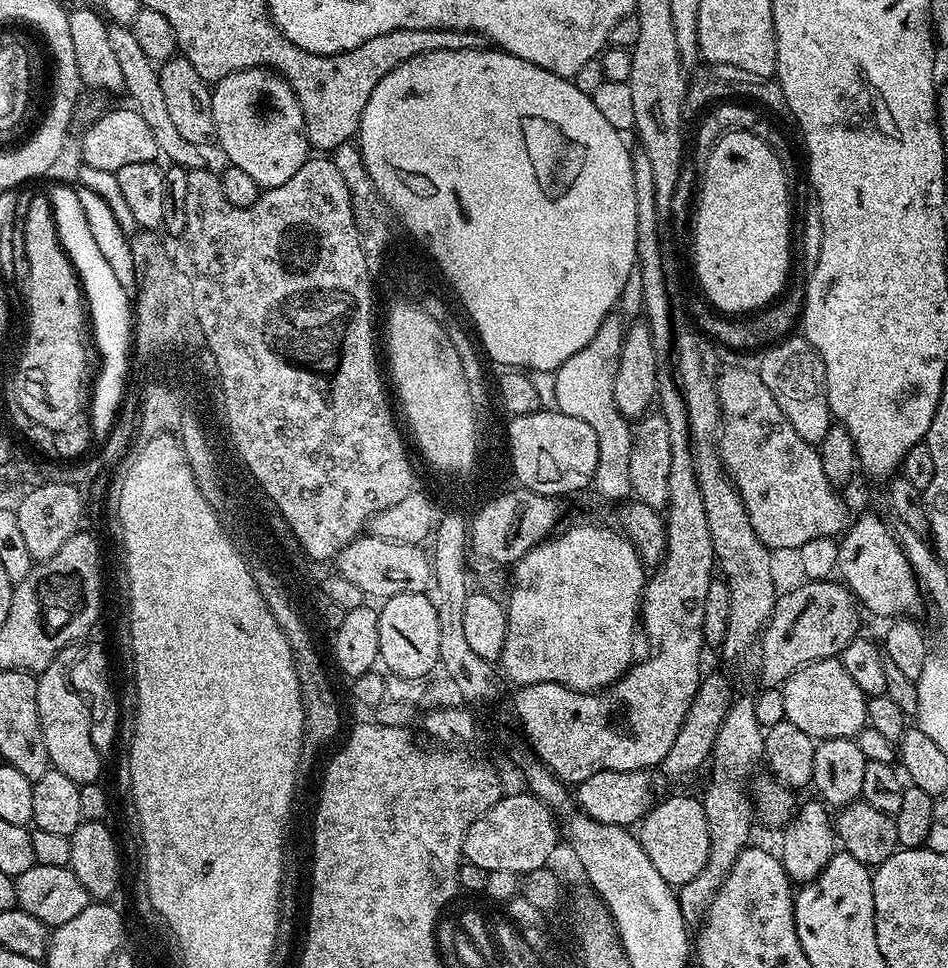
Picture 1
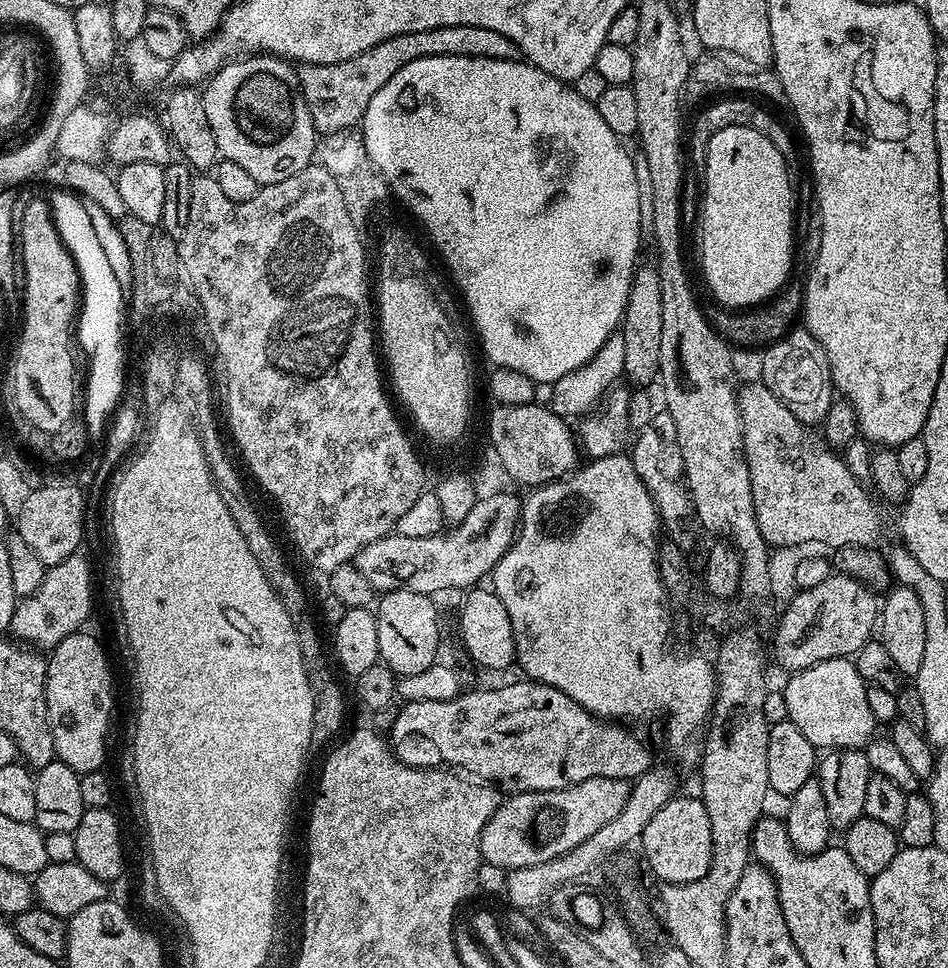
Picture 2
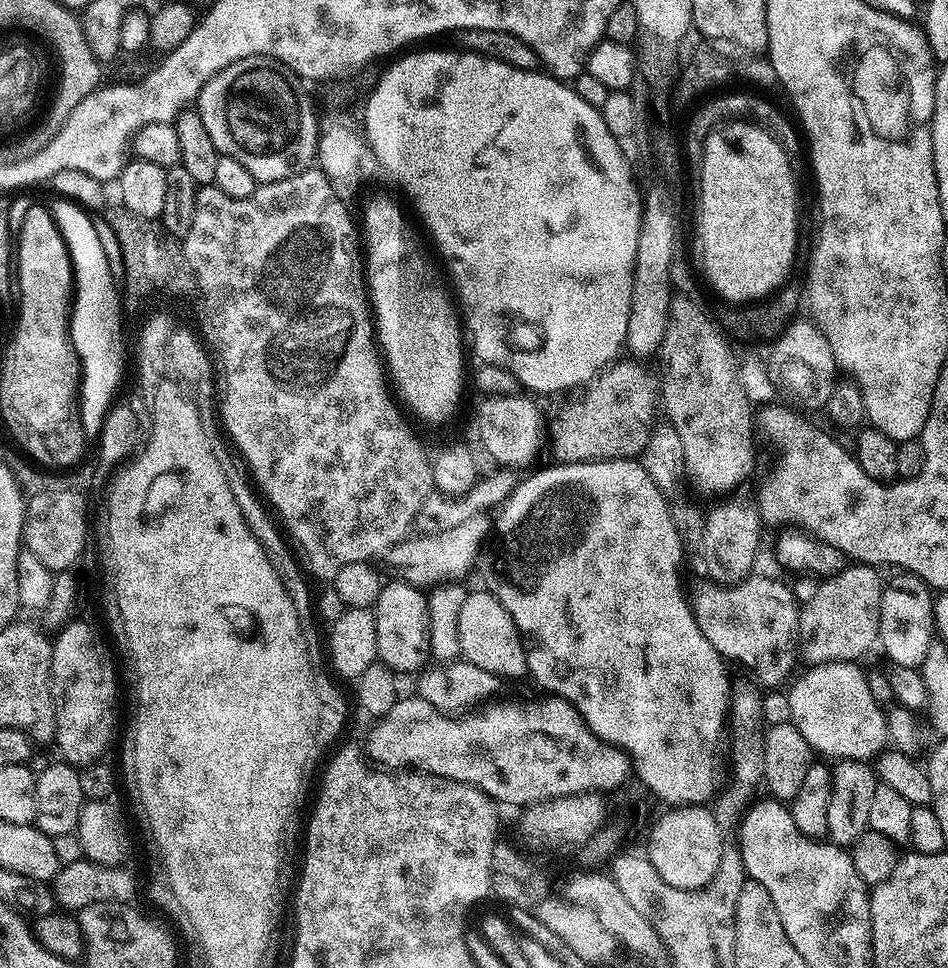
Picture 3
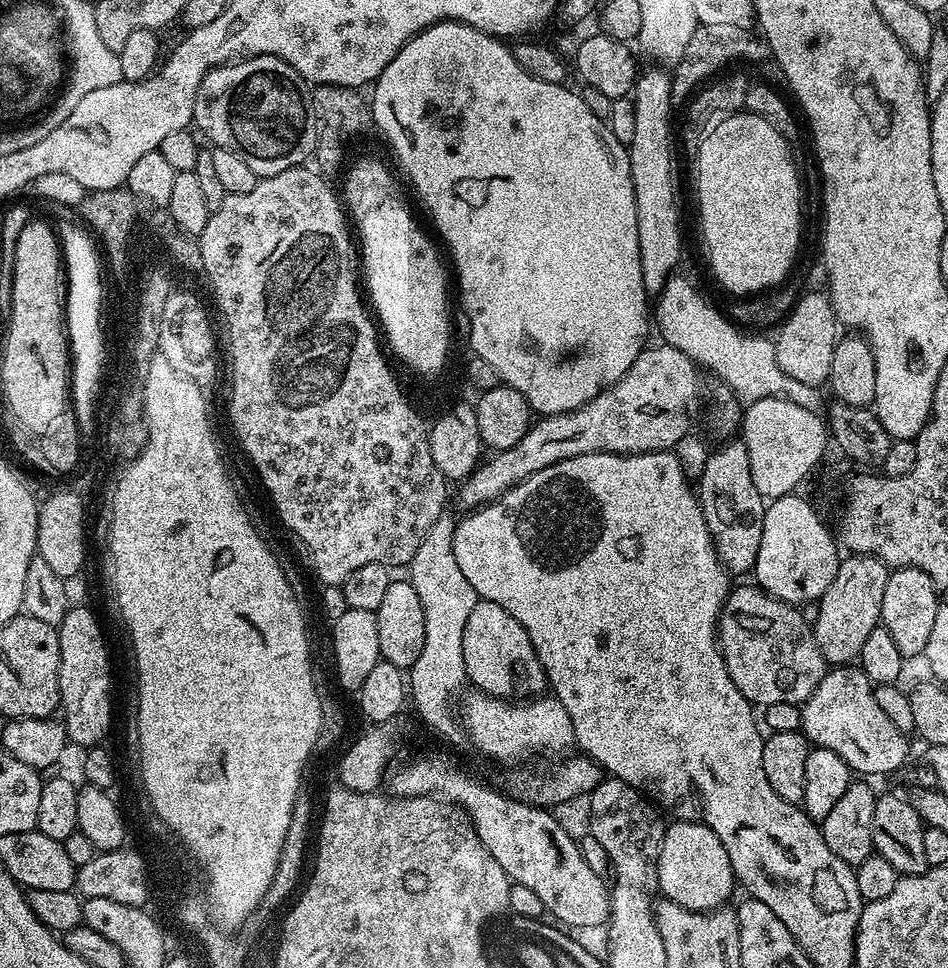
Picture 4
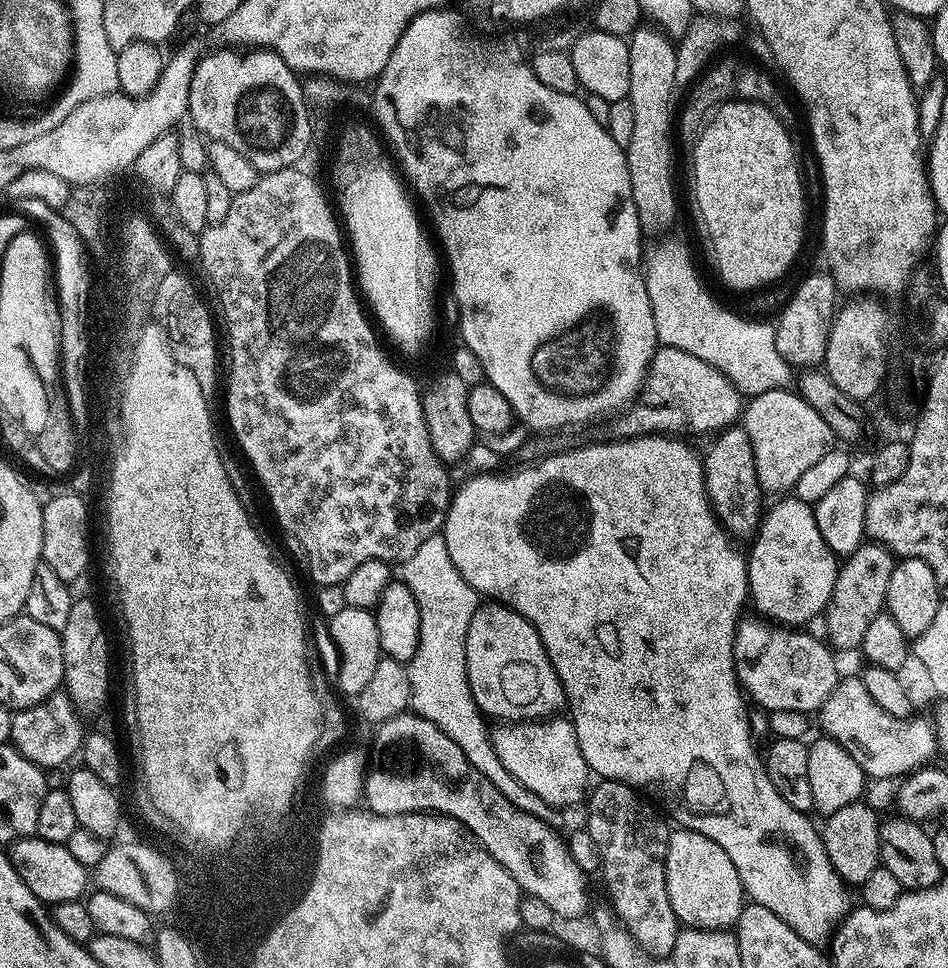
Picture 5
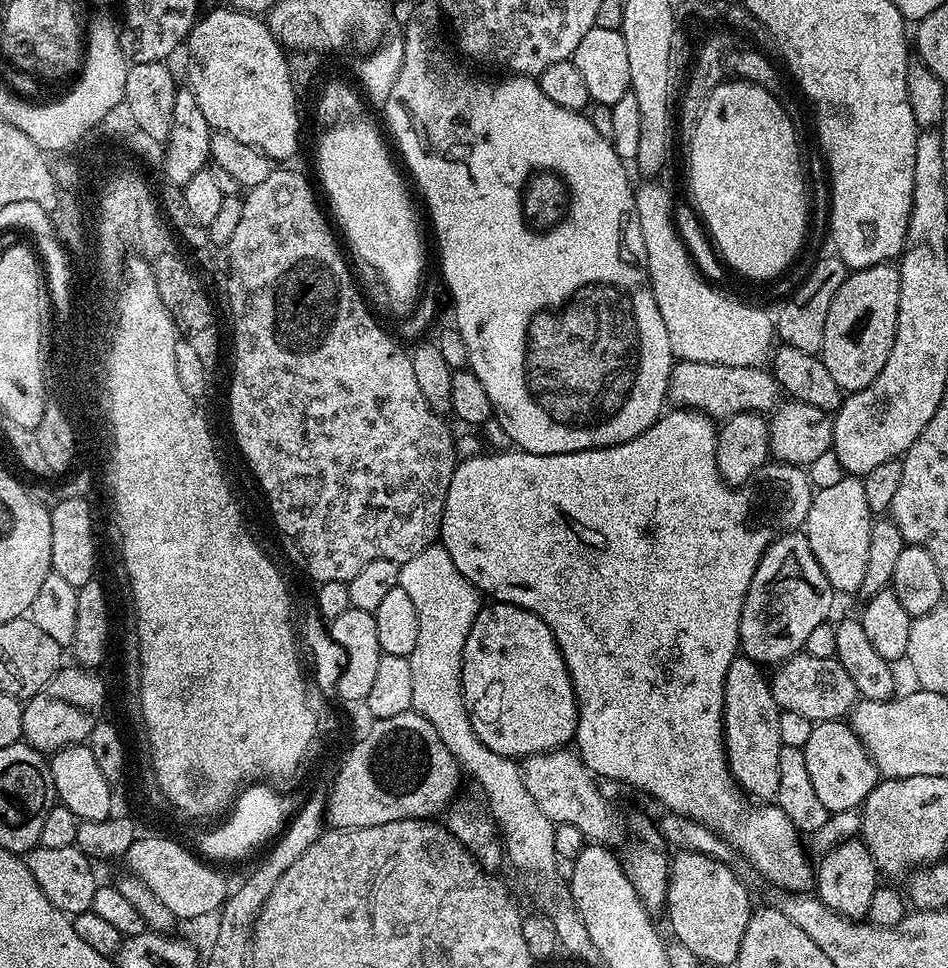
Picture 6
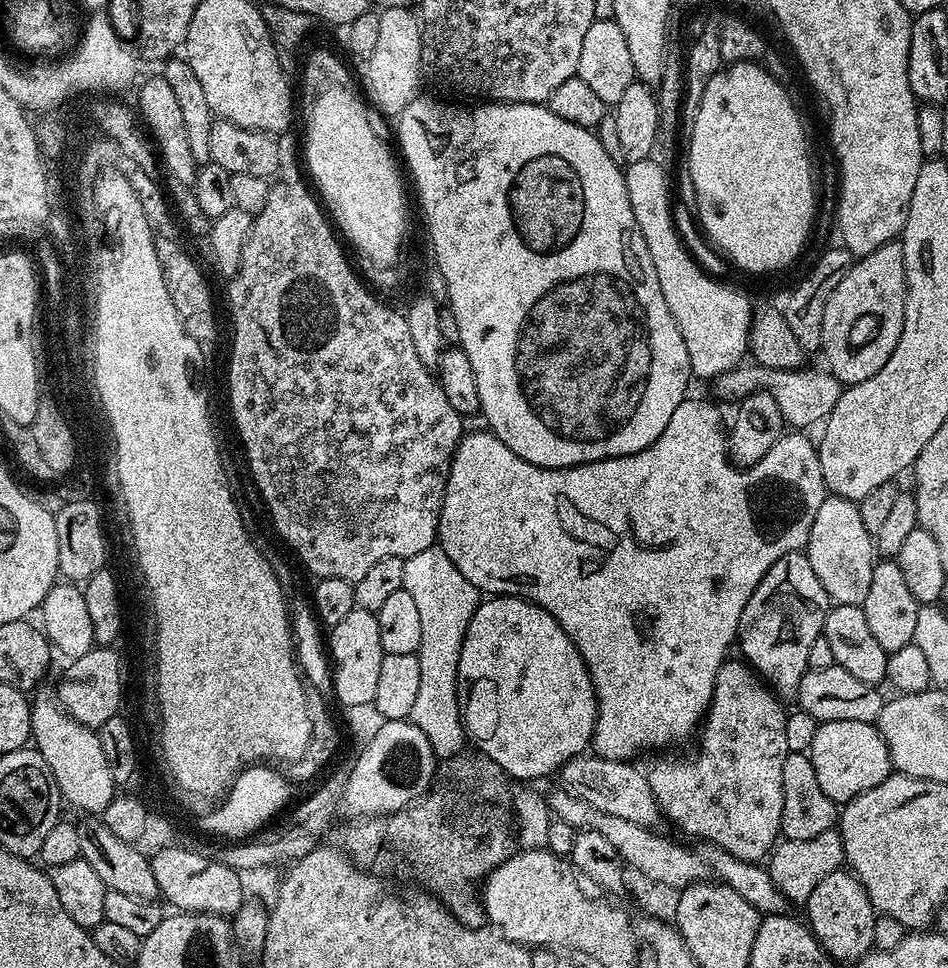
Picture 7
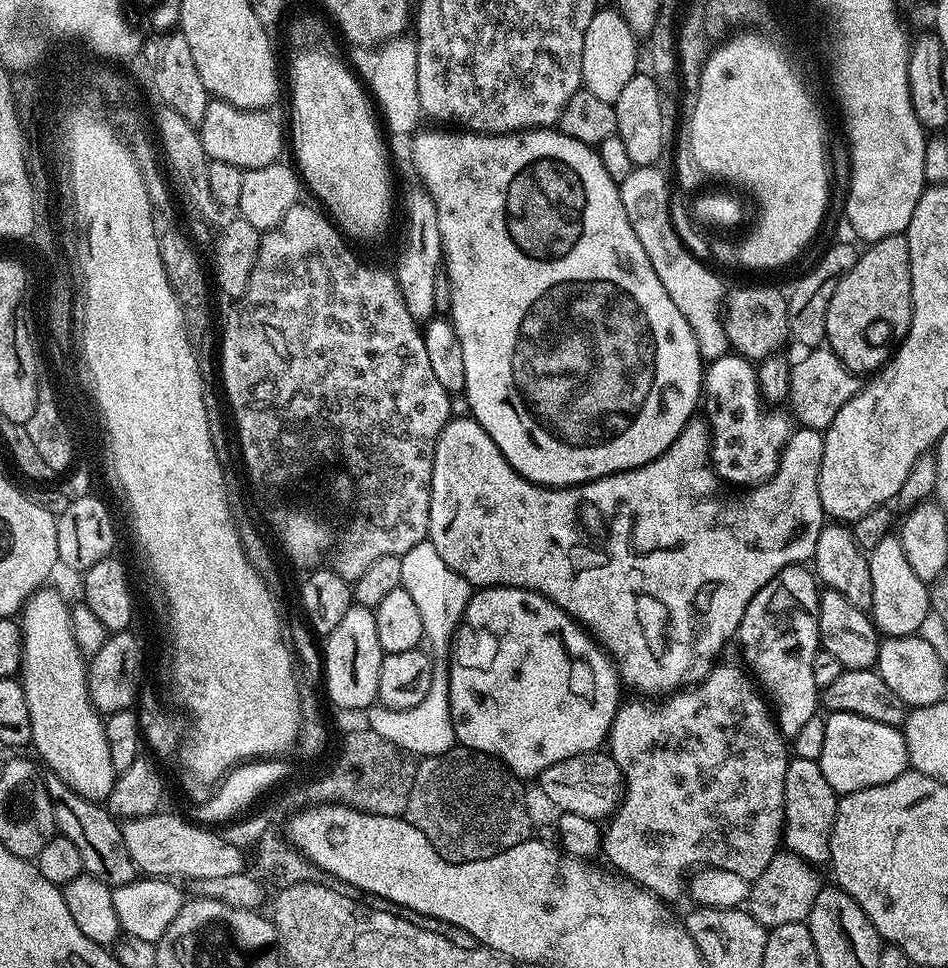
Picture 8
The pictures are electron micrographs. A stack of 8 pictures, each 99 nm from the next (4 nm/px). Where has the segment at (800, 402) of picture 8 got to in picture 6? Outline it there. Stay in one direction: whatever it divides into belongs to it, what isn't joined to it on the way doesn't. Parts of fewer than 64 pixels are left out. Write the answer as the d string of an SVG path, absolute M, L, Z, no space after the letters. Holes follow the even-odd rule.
M681 360L673 363L668 383L668 400L674 402L673 405L704 412L720 422L743 412L767 413L767 408L772 410L777 407L779 396L782 396L782 389L776 383L776 377L763 367L722 366L714 362Z

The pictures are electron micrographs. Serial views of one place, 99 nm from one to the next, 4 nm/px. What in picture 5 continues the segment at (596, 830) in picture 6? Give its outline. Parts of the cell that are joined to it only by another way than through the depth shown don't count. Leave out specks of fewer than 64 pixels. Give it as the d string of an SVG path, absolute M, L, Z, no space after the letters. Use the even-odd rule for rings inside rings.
M548 718L543 722L518 722L509 726L500 726L494 732L494 743L502 766L526 786L542 802L552 808L565 810L576 808L585 803L590 792L590 769L582 750L578 746L578 734L571 719Z

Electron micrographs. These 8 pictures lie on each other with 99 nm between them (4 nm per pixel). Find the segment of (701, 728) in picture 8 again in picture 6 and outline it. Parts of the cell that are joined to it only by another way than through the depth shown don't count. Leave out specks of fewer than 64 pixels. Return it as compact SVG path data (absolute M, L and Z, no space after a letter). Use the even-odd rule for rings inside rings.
M738 654L726 670L724 683L724 749L728 755L728 769L739 784L741 792L756 802L775 801L778 790L778 754L781 750L778 738L778 718L782 709L772 693L769 677L764 676L765 669L749 656Z

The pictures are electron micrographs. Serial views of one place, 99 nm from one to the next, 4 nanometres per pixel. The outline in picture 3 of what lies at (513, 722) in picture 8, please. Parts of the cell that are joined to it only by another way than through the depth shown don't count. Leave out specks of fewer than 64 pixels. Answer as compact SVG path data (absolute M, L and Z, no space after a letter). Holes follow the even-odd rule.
M487 590L468 592L466 602L462 602L462 611L458 614L458 642L460 656L469 660L474 666L486 670L486 674L494 674L501 681L516 680L528 676L528 649L520 635L514 618Z

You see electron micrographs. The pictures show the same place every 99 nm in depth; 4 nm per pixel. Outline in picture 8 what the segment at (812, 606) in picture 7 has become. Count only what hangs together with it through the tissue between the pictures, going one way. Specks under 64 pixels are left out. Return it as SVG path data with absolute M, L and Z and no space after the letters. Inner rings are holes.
M791 564L778 570L778 574L774 574L774 578L770 578L770 582L766 582L766 586L758 590L758 594L754 594L754 598L746 606L746 614L742 614L738 648L742 656L744 652L743 663L750 669L763 695L770 701L774 709L776 725L780 727L780 732L786 738L796 736L798 730L802 730L802 725L810 722L810 718L818 714L818 684L816 688L815 668L816 652L821 651L818 630L820 593L817 577L804 564Z

